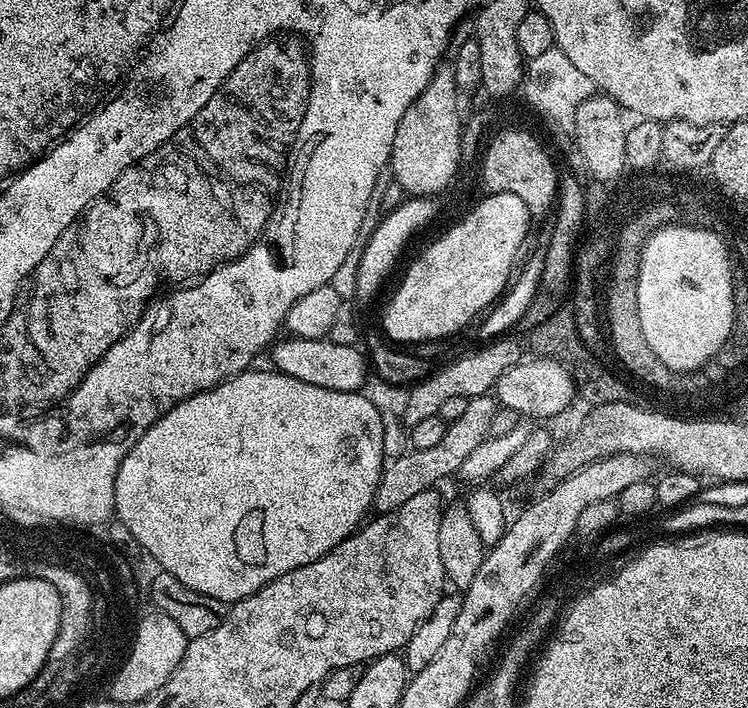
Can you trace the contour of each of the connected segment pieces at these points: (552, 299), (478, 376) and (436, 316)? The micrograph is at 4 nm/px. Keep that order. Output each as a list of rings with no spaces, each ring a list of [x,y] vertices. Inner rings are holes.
[[[569,170],[565,171],[559,177],[559,191],[556,194],[552,214],[554,231],[552,231],[551,241],[546,248],[542,276],[526,312],[515,325],[515,329],[522,331],[522,334],[527,334],[540,326],[542,322],[546,322],[547,318],[550,318],[565,303],[573,283],[576,251],[585,229],[584,218],[587,216],[585,185],[574,180]]]
[[[496,338],[485,343],[485,348],[480,348],[477,352],[472,352],[469,356],[460,356],[453,364],[448,364],[445,368],[437,367],[435,371],[418,384],[411,385],[408,401],[404,404],[405,425],[411,426],[422,422],[422,418],[439,416],[442,405],[446,398],[469,398],[474,396],[489,395],[495,389],[498,378],[506,374],[514,364],[521,363],[522,355],[516,348],[512,348],[508,338]]]
[[[491,193],[485,195],[485,197],[485,200],[477,202],[476,209],[474,209],[473,212],[466,213],[457,224],[450,225],[449,228],[405,270],[404,277],[401,278],[400,285],[396,288],[396,293],[389,298],[388,305],[384,308],[384,328],[382,327],[382,332],[389,341],[395,342],[400,346],[416,346],[412,344],[420,344],[423,340],[440,340],[443,336],[452,336],[459,328],[466,327],[480,311],[479,316],[485,310],[491,309],[493,305],[501,299],[502,293],[509,287],[510,277],[513,275],[514,265],[517,263],[515,254],[518,252],[518,246],[521,245],[522,240],[526,238],[530,232],[530,226],[528,226],[530,215],[525,202],[522,202],[521,198],[518,198],[515,194]]]

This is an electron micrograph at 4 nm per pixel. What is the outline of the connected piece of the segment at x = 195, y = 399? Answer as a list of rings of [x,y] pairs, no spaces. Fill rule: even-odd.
[[[249,370],[231,376],[228,380],[208,388],[205,392],[194,394],[182,402],[178,402],[158,422],[154,422],[132,444],[132,449],[120,463],[116,475],[116,511],[115,515],[132,530],[141,549],[147,551],[160,563],[159,567],[168,572],[182,586],[190,586],[190,590],[198,590],[198,594],[206,594],[210,598],[218,598],[224,605],[231,606],[237,600],[244,600],[254,594],[262,586],[274,582],[282,574],[290,574],[290,570],[298,570],[298,566],[306,566],[318,558],[322,558],[334,546],[338,546],[347,536],[352,535],[365,523],[370,509],[373,507],[380,475],[384,472],[384,420],[376,409],[376,404],[363,391],[339,392],[326,390],[322,386],[310,386],[310,382],[302,382],[293,376],[285,376],[279,370],[256,372]]]

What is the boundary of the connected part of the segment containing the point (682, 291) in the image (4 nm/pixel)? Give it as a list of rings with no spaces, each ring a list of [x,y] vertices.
[[[678,222],[657,228],[643,241],[640,250],[636,270],[636,297],[638,322],[642,322],[642,334],[648,332],[646,342],[650,345],[650,350],[660,352],[660,356],[664,356],[664,360],[668,360],[672,368],[692,368],[692,364],[700,364],[700,360],[704,360],[704,356],[708,356],[708,352],[712,352],[712,348],[716,348],[716,344],[720,344],[724,336],[728,336],[728,324],[732,324],[732,296],[728,296],[728,264],[724,257],[724,248],[720,248],[720,240],[716,240],[716,236],[712,236],[709,232],[688,232],[688,228],[680,227]]]

